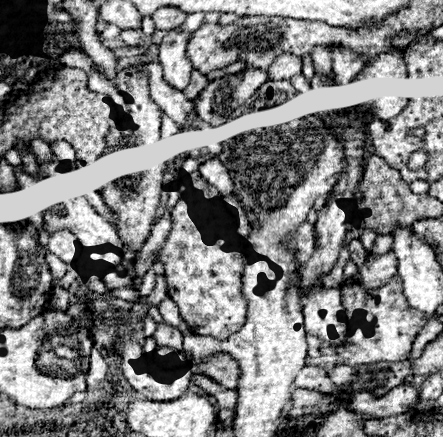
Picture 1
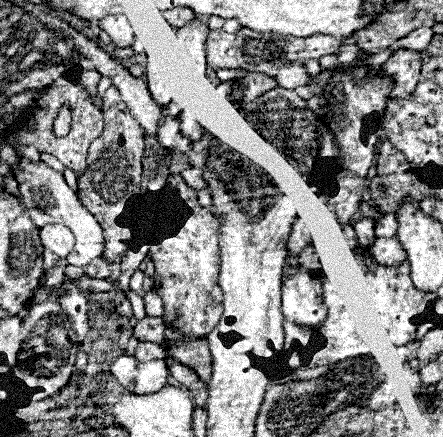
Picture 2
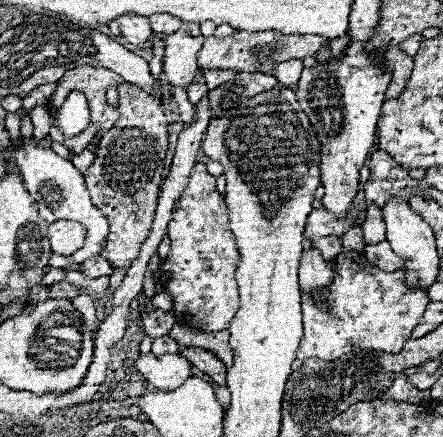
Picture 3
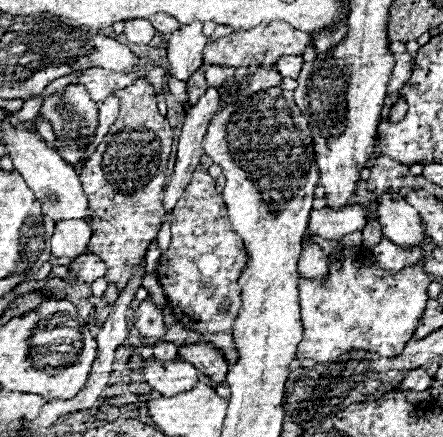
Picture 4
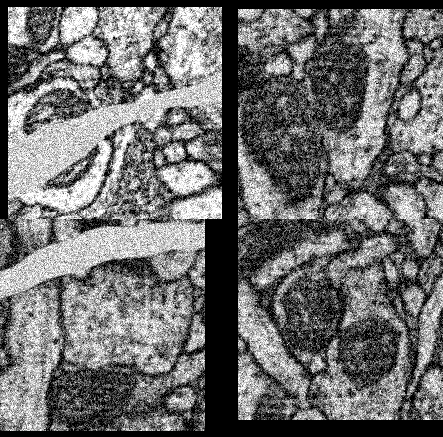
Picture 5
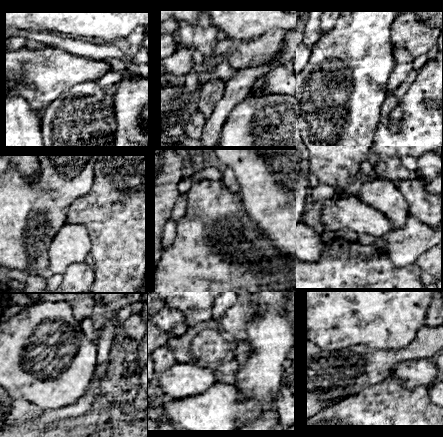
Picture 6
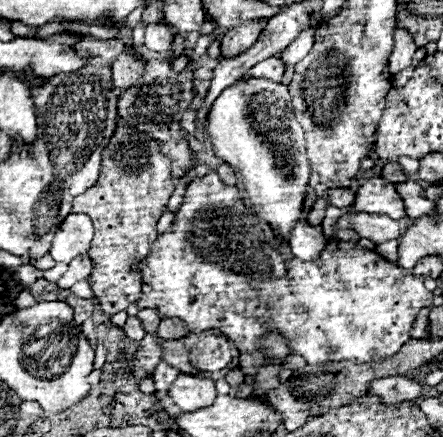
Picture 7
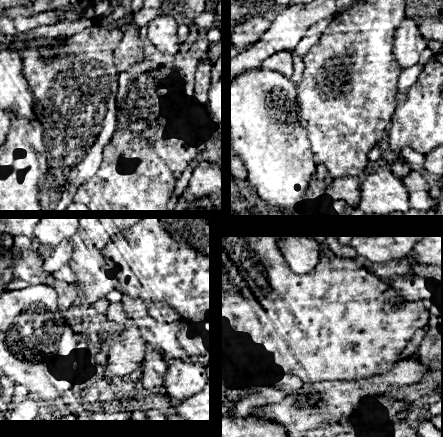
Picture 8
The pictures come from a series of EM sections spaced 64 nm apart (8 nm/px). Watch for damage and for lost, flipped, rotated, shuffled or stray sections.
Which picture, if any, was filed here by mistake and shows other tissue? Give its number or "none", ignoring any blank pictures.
none

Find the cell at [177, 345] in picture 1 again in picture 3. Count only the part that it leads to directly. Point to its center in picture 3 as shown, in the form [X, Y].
[156, 324]

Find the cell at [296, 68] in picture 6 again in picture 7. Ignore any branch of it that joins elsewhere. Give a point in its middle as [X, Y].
[296, 51]

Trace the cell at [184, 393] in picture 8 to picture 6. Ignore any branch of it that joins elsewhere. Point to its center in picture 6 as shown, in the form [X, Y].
[184, 380]

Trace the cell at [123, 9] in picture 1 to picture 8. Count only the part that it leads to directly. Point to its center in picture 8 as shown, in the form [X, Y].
[163, 31]

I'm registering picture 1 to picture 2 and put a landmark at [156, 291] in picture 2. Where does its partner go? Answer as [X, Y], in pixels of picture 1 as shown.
[170, 299]

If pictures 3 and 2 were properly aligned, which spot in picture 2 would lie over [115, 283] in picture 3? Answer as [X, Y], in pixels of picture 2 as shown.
[107, 288]

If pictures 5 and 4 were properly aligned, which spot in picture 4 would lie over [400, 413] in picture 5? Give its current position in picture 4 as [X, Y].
[164, 216]

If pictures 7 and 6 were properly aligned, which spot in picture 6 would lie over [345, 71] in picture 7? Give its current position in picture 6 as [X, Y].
[344, 82]

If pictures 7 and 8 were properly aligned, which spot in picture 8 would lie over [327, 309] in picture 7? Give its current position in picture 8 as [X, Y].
[324, 327]

